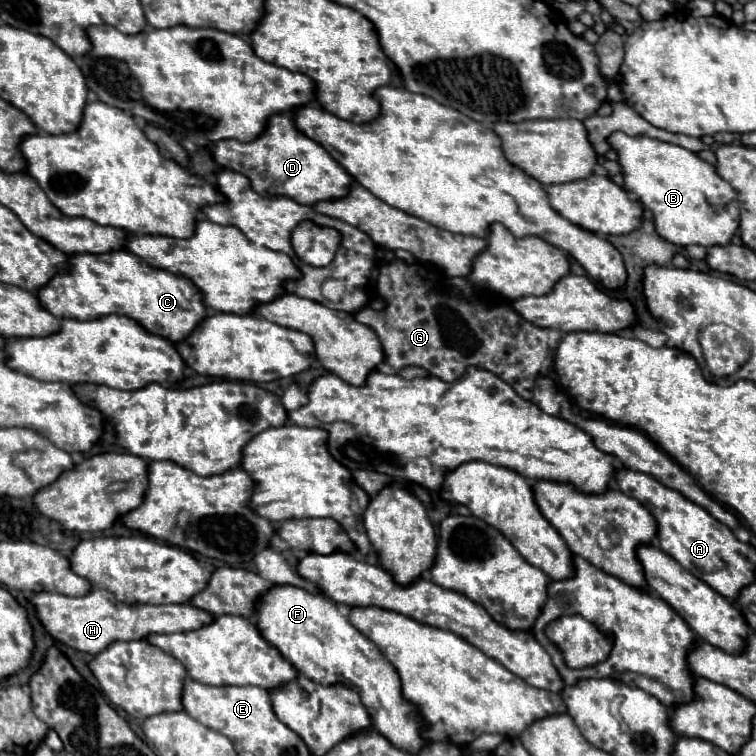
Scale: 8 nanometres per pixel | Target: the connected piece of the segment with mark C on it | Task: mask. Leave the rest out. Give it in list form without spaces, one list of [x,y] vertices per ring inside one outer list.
[[[112,251],[106,255],[90,255],[90,253],[74,255],[70,259],[70,269],[64,275],[56,275],[46,287],[42,287],[38,293],[38,299],[52,315],[56,315],[60,319],[72,317],[72,319],[80,319],[80,321],[90,321],[90,319],[98,319],[98,317],[112,315],[112,313],[126,315],[126,317],[138,321],[150,333],[164,335],[166,339],[170,339],[174,343],[188,337],[188,333],[192,333],[200,325],[200,321],[206,319],[204,295],[188,277],[150,267],[148,263],[144,263],[140,257],[136,257],[130,251]]]

